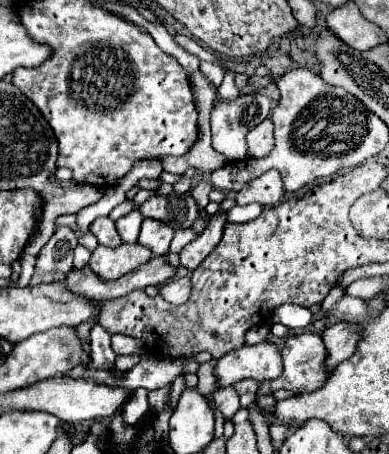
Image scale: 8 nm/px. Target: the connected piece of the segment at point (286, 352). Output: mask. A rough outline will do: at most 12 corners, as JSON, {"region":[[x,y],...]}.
{"region":[[321,334],[289,336],[281,348],[279,388],[295,394],[319,390],[329,378]]}

